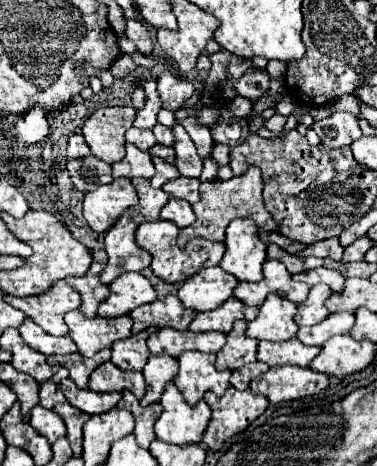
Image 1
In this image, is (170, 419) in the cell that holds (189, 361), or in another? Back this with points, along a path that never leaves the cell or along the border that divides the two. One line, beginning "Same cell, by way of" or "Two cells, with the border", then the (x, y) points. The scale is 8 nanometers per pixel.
Two cells, with the border (173, 382), (189, 405), (195, 406), (199, 404), (199, 401), (204, 400)

